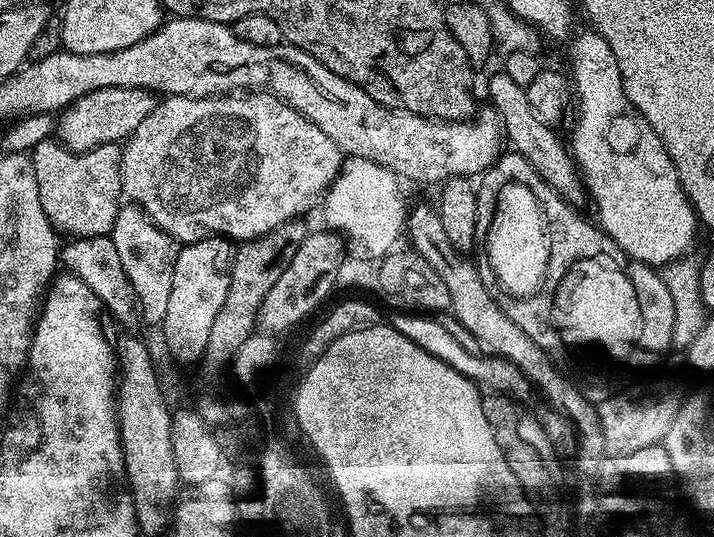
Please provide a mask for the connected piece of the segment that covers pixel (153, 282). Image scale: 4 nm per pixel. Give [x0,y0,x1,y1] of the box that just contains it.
[110,202,178,325]

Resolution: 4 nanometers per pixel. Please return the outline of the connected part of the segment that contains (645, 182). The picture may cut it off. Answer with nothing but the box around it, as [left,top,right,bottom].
[582,176,698,266]

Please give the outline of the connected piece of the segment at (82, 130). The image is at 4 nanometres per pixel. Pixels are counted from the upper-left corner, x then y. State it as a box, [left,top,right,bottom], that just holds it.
[55,86,157,152]

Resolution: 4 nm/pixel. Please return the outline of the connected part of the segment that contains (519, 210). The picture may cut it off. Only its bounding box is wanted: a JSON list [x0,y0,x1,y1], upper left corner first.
[482,188,548,292]

